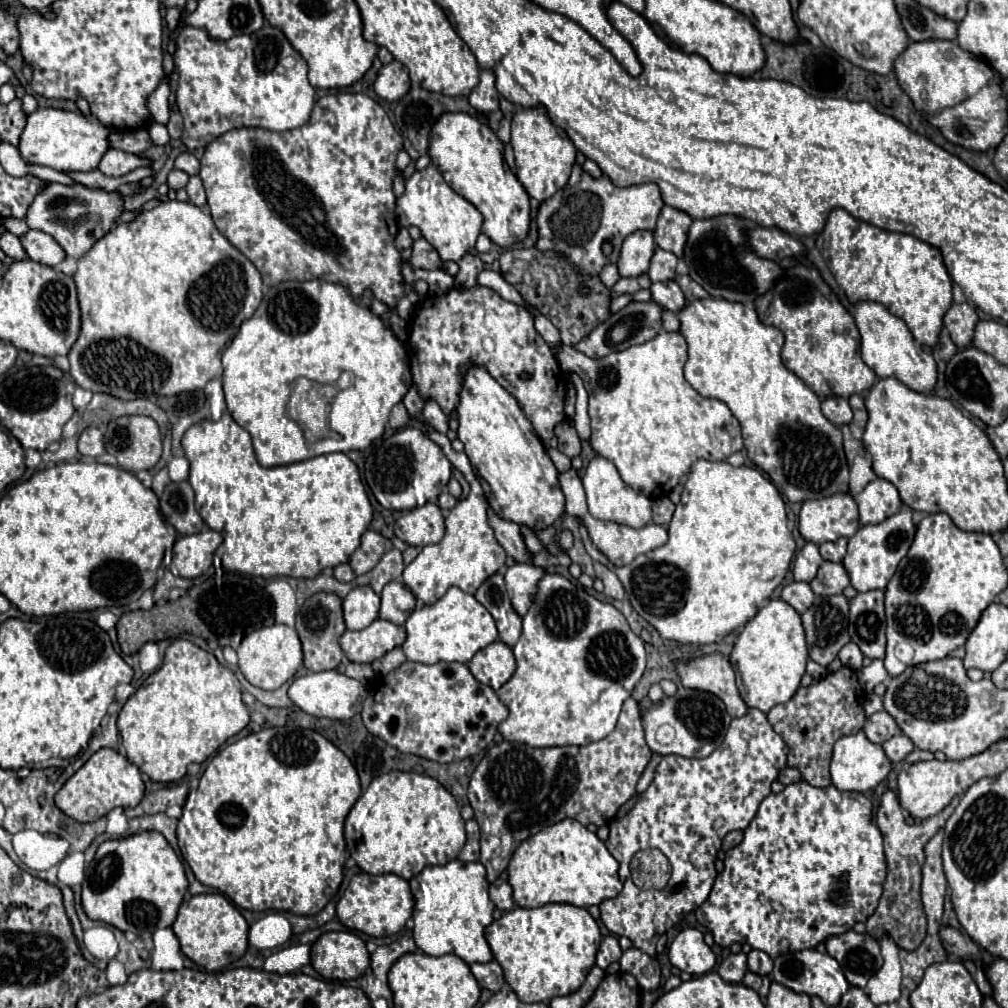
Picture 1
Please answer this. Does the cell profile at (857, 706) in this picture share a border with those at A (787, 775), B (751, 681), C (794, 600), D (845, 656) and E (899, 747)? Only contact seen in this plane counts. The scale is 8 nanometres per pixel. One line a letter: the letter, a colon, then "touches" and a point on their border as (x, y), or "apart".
A: touches (797, 770)
B: touches (783, 702)
C: apart
D: touches (850, 668)
E: apart

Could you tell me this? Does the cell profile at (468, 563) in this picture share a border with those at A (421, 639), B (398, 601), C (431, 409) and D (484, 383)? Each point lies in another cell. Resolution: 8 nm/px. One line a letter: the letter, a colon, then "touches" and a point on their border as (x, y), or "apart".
A: touches (446, 592)
B: touches (411, 591)
C: touches (439, 432)
D: touches (471, 464)

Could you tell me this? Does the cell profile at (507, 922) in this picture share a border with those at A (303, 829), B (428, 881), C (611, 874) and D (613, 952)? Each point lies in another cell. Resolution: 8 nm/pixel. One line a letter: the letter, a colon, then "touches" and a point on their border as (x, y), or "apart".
A: apart
B: touches (486, 940)
C: touches (551, 902)
D: touches (597, 951)

